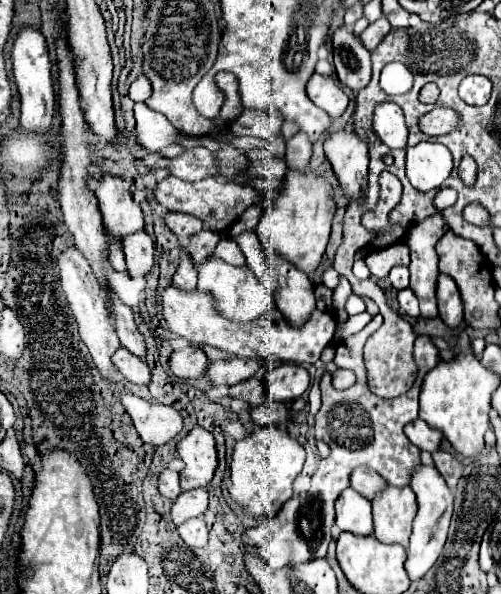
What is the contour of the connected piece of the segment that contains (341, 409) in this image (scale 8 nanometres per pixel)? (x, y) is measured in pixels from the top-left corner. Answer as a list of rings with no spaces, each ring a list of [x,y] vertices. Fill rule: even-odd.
[[[379,313],[356,335],[344,339],[340,345],[336,345],[336,357],[334,363],[340,369],[352,369],[356,373],[356,385],[346,391],[336,391],[330,385],[330,375],[322,375],[320,379],[320,391],[322,391],[322,407],[316,413],[316,439],[322,439],[330,445],[332,453],[330,457],[322,459],[318,465],[318,471],[312,477],[312,487],[306,495],[300,495],[296,499],[290,499],[284,503],[280,513],[270,519],[262,521],[258,527],[252,527],[244,533],[244,543],[248,547],[258,547],[256,555],[272,569],[278,571],[286,565],[294,563],[308,563],[312,559],[326,557],[328,543],[332,541],[332,527],[334,527],[334,501],[338,495],[350,487],[350,473],[364,465],[372,467],[376,473],[380,473],[390,485],[394,487],[406,487],[410,481],[410,471],[420,465],[420,449],[408,441],[404,435],[404,425],[418,419],[418,395],[420,385],[426,375],[426,371],[434,369],[440,363],[440,351],[432,343],[428,335],[416,337],[414,345],[414,357],[420,369],[420,375],[414,383],[414,387],[398,397],[398,399],[378,399],[370,393],[366,387],[366,367],[362,359],[362,349],[369,336],[371,336],[383,323],[383,317]]]

